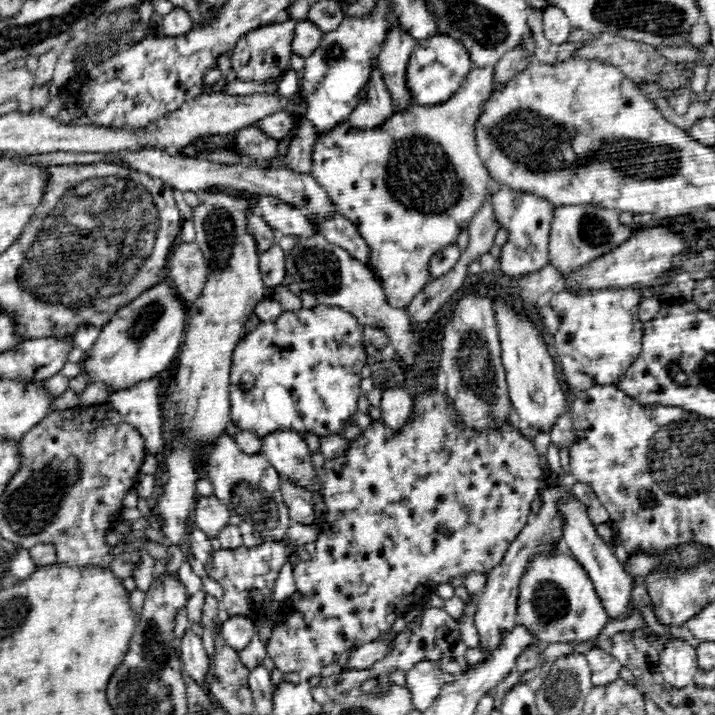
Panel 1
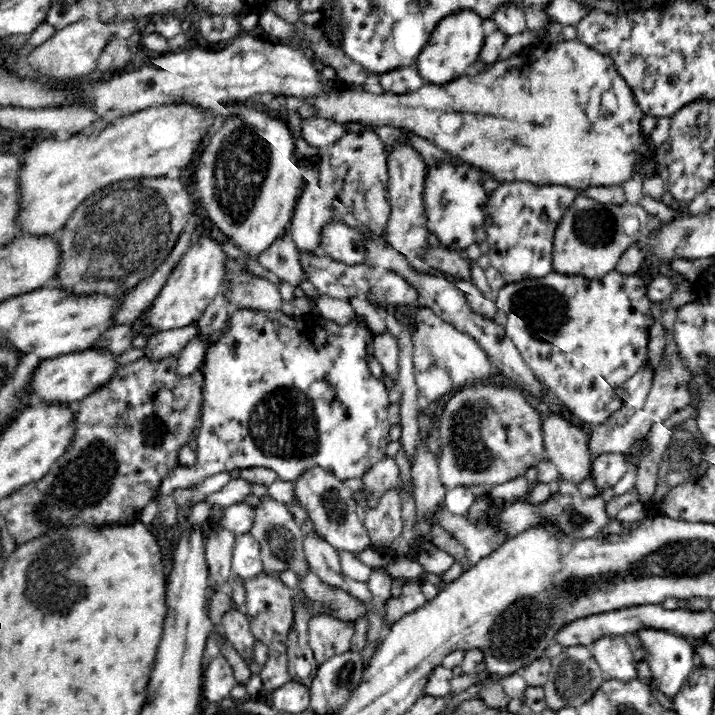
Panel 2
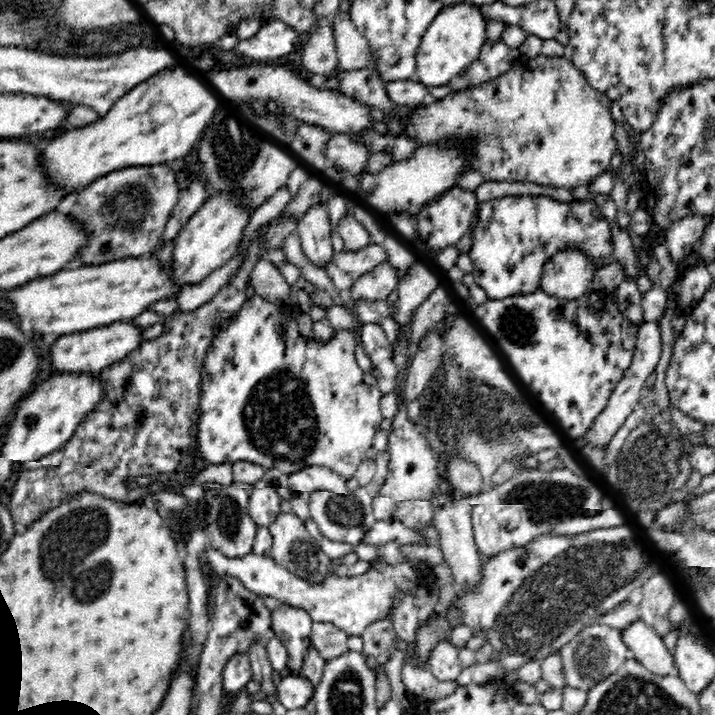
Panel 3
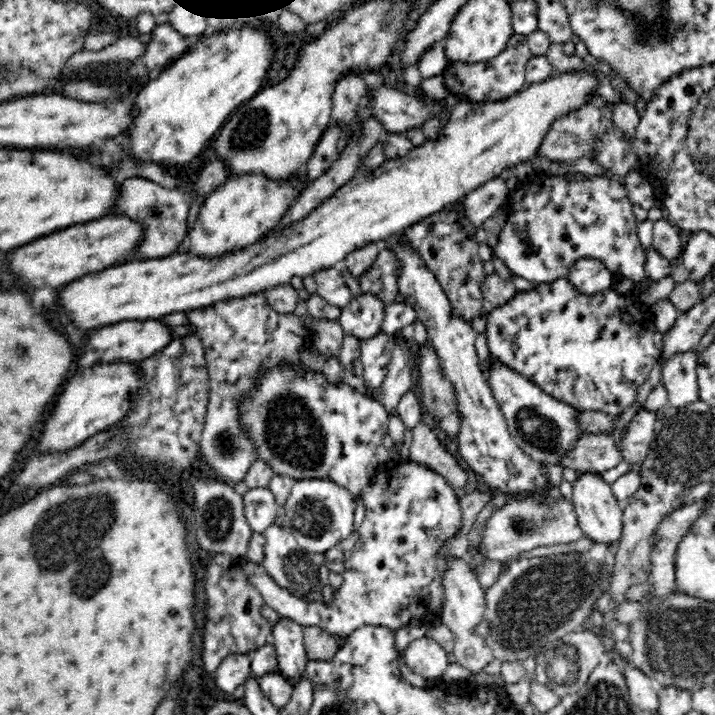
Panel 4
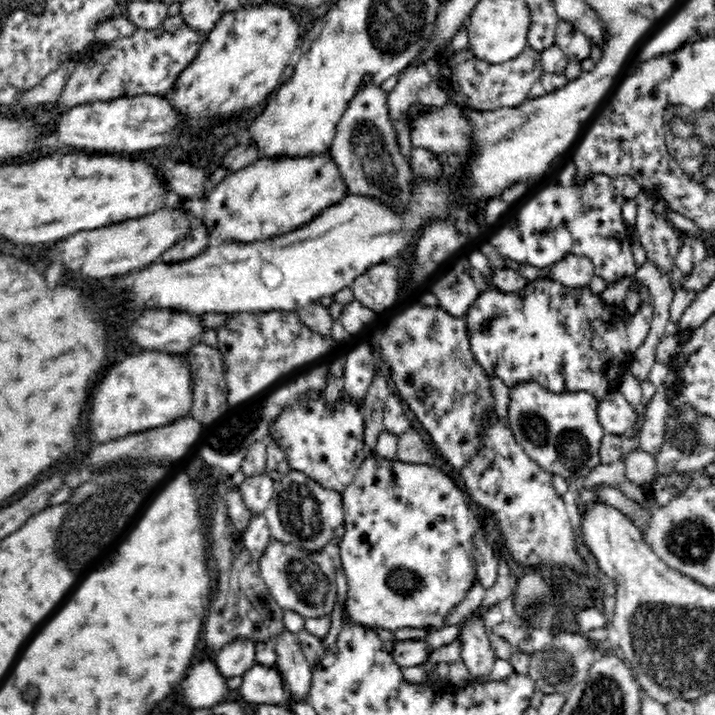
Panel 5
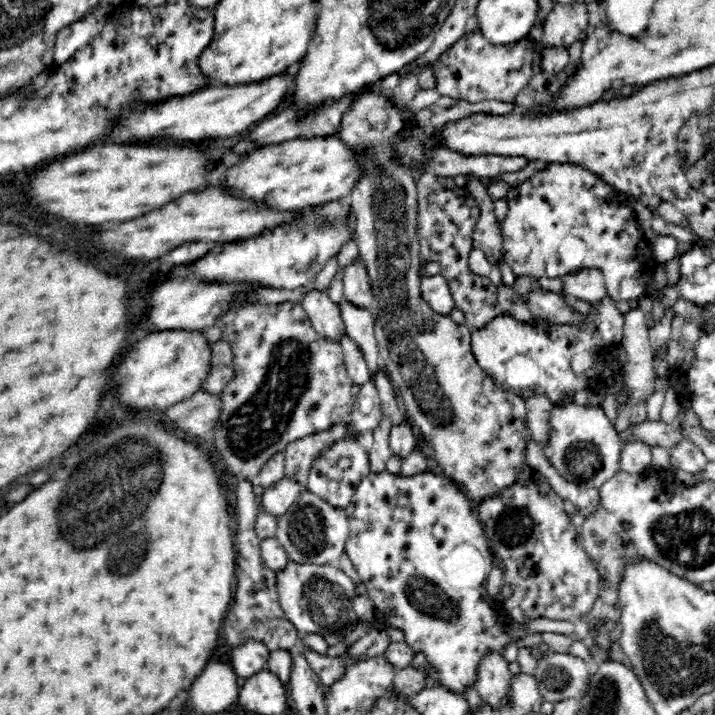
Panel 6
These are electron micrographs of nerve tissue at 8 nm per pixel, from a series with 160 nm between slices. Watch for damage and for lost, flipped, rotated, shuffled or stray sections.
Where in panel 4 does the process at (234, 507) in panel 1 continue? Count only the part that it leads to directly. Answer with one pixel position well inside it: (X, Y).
(304, 575)

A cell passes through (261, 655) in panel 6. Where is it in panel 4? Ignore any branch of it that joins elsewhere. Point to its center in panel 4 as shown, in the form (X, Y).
(235, 670)

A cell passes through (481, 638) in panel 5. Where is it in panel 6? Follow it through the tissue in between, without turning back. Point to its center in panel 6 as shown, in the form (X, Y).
(493, 678)

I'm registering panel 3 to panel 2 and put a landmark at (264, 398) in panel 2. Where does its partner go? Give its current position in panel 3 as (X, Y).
(252, 386)

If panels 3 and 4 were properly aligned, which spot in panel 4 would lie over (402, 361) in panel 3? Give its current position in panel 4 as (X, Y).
(403, 372)

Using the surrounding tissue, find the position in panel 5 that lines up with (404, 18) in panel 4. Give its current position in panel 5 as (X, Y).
(407, 22)

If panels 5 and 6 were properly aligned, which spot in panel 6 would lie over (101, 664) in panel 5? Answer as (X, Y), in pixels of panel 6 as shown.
(110, 674)

